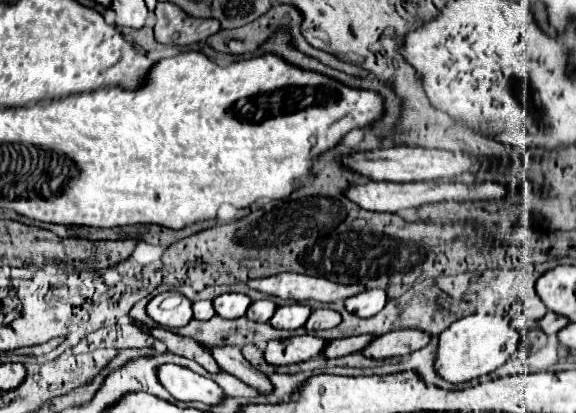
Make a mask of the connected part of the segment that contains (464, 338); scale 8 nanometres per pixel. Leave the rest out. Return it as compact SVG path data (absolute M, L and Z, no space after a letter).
M476 314L476 320L474 316L470 316L468 322L458 320L440 334L436 358L434 358L434 366L436 366L434 370L444 380L452 384L462 384L500 368L516 352L518 342L520 342L520 334L510 326L506 318Z

